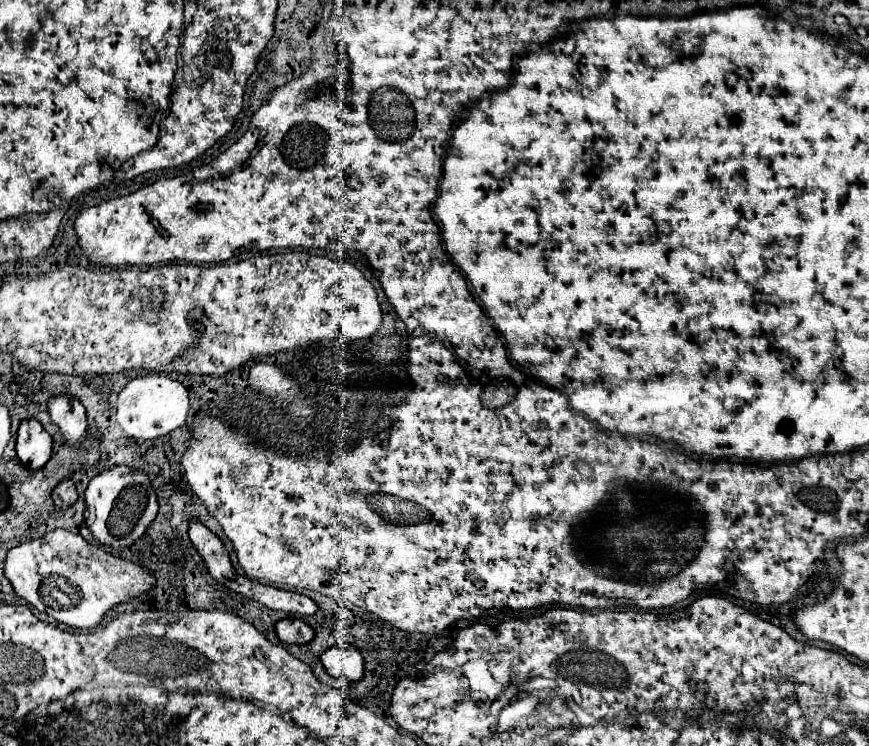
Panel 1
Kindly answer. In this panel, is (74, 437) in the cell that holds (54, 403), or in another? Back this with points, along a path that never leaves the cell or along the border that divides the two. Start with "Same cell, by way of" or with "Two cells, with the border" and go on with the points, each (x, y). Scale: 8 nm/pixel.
Same cell, by way of (72, 431)

